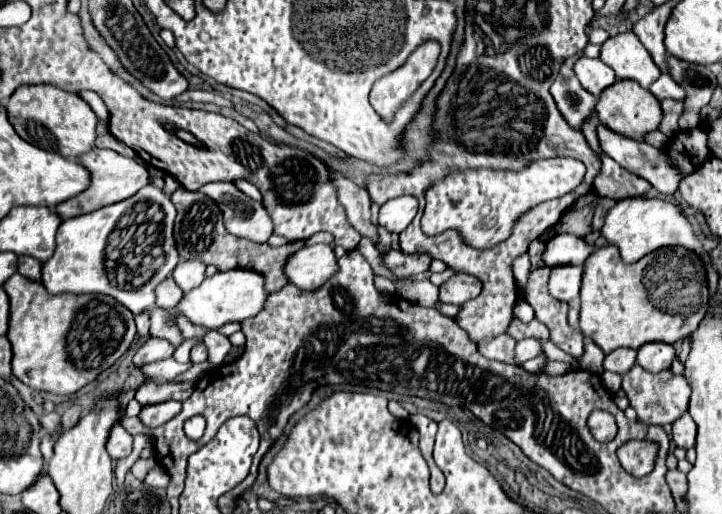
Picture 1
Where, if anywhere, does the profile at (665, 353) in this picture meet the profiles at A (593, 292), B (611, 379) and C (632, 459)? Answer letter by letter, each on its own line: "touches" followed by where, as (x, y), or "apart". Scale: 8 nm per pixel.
A: touches (655, 342)
B: apart
C: apart

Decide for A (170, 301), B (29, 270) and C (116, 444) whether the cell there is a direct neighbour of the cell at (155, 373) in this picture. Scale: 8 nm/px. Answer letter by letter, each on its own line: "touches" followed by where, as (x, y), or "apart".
A: apart
B: apart
C: apart

